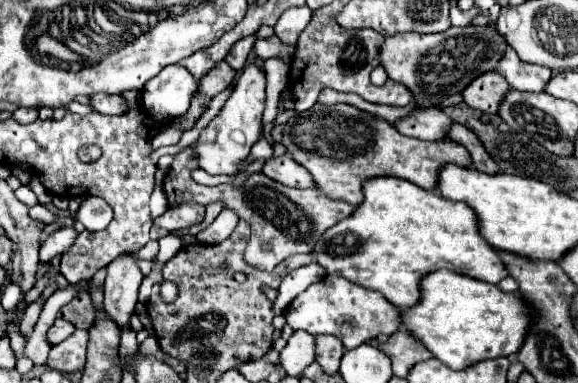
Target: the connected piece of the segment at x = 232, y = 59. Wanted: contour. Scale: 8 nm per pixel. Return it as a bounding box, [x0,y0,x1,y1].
[226,36,256,72]

